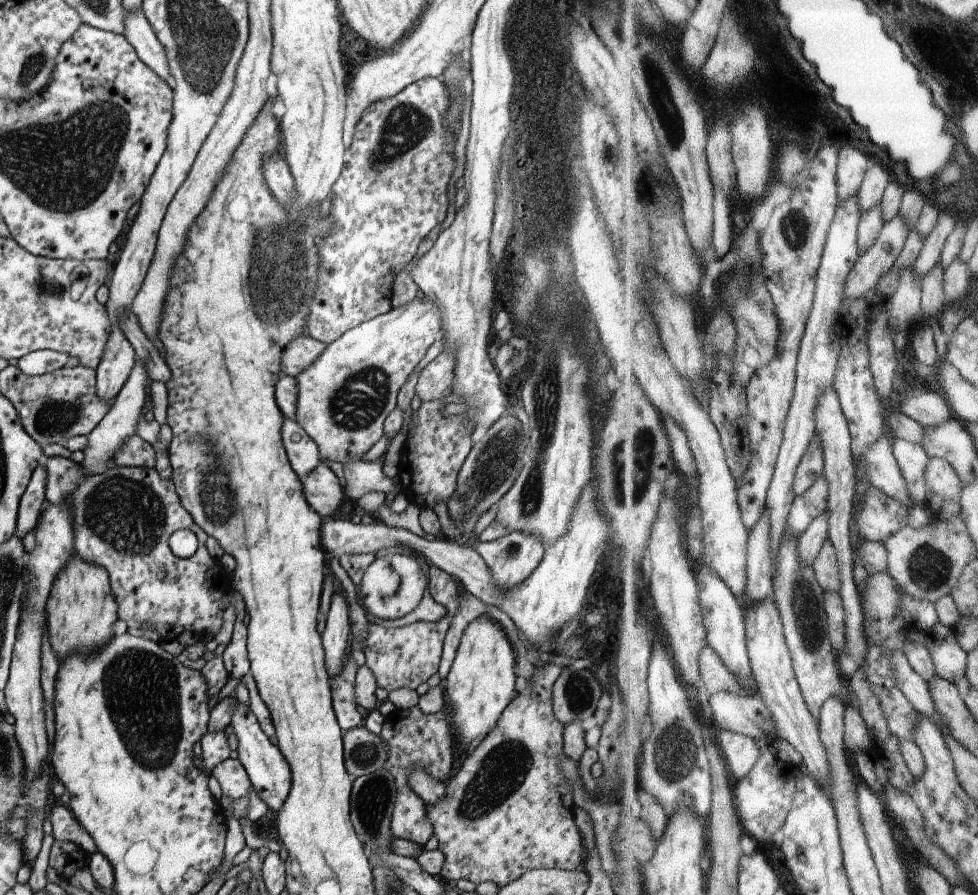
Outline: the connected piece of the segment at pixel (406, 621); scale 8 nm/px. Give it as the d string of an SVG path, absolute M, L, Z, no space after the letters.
M426 589L424 591L422 600L418 603L418 606L412 612L409 612L406 616L399 619L379 619L375 617L371 619L376 625L380 625L386 628L403 627L418 621L436 622L440 620L446 614L444 606L439 605L430 594L430 591Z

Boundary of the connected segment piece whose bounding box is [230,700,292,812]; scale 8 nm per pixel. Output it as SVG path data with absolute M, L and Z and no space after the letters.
M235 700L235 705L237 707L232 715L230 725L237 736L239 761L248 773L251 786L258 794L259 799L263 800L269 809L278 812L291 789L291 766L280 752L279 747L274 744L273 739L269 739L264 734L256 715L237 700Z

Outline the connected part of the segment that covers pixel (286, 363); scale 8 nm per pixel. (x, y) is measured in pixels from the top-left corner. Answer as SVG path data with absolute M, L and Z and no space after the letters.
M310 336L298 337L283 351L281 369L284 375L295 377L299 372L316 362L327 345Z

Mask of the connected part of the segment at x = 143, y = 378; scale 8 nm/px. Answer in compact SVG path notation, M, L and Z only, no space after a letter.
M136 359L134 368L131 370L128 380L124 383L122 390L117 394L110 412L98 423L98 426L87 436L87 447L82 451L84 460L82 466L86 473L80 475L93 475L101 473L112 464L114 453L127 443L127 440L135 433L140 418L143 418L142 406L146 402L146 386L150 384L147 368L142 361Z

